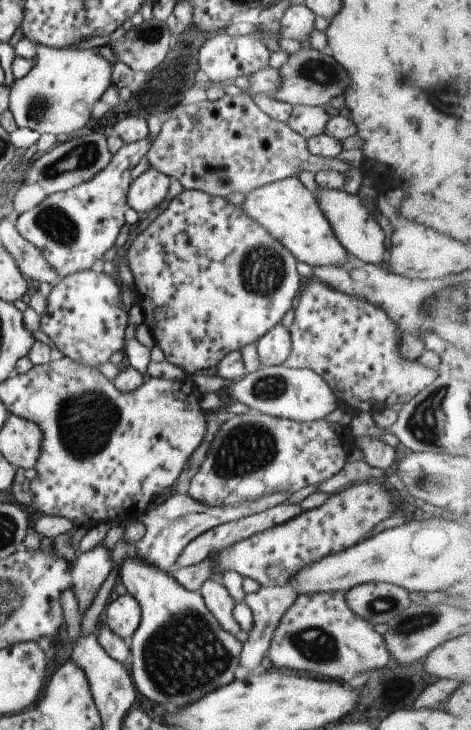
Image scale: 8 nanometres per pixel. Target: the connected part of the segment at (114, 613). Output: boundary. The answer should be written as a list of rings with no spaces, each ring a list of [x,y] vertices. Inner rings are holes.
[[[128,592],[118,595],[106,608],[106,625],[123,639],[130,638],[136,632],[140,621],[140,603]]]

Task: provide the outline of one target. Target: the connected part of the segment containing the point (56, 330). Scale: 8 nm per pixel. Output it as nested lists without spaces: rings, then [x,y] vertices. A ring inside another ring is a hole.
[[[84,269],[62,278],[48,296],[45,312],[40,315],[40,330],[56,344],[64,357],[97,367],[110,360],[114,352],[124,351],[129,314],[120,298],[120,288],[111,275]]]

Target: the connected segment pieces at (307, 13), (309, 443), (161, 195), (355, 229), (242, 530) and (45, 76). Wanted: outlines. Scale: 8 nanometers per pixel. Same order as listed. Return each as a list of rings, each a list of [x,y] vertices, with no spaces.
[[[306,5],[289,6],[281,20],[281,36],[307,45],[316,28],[316,15]]]
[[[260,411],[236,415],[215,434],[205,459],[190,479],[188,492],[209,507],[253,501],[282,491],[293,494],[338,474],[353,445],[349,425],[325,419],[299,423]]]
[[[150,167],[131,182],[127,194],[128,206],[142,217],[147,216],[166,200],[171,181],[167,174]]]
[[[317,188],[316,196],[318,204],[324,216],[333,228],[339,243],[346,249],[348,255],[373,265],[384,264],[388,244],[388,231],[384,223],[381,223],[368,212],[358,196],[346,193],[343,190]]]
[[[301,503],[298,504],[286,504],[278,505],[265,511],[254,513],[253,515],[239,518],[235,521],[222,523],[221,525],[215,526],[201,535],[198,535],[194,540],[191,540],[178,555],[177,562],[181,567],[189,567],[199,562],[202,562],[206,557],[210,555],[214,550],[221,551],[225,548],[231,547],[233,544],[240,542],[241,540],[247,539],[252,535],[261,533],[262,531],[268,530],[273,526],[284,524],[294,517],[297,517],[300,513],[304,512],[301,507]]]
[[[36,43],[36,64],[21,79],[16,79],[10,87],[8,110],[13,114],[18,127],[26,127],[40,134],[55,134],[59,139],[80,130],[88,124],[92,107],[100,100],[104,91],[112,86],[113,64],[96,54],[94,50],[61,50]]]

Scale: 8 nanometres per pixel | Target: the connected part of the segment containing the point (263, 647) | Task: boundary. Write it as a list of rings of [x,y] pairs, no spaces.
[[[261,586],[257,592],[246,593],[242,602],[253,612],[254,624],[248,640],[243,644],[240,665],[254,669],[271,645],[273,634],[284,613],[298,596],[293,587]]]

